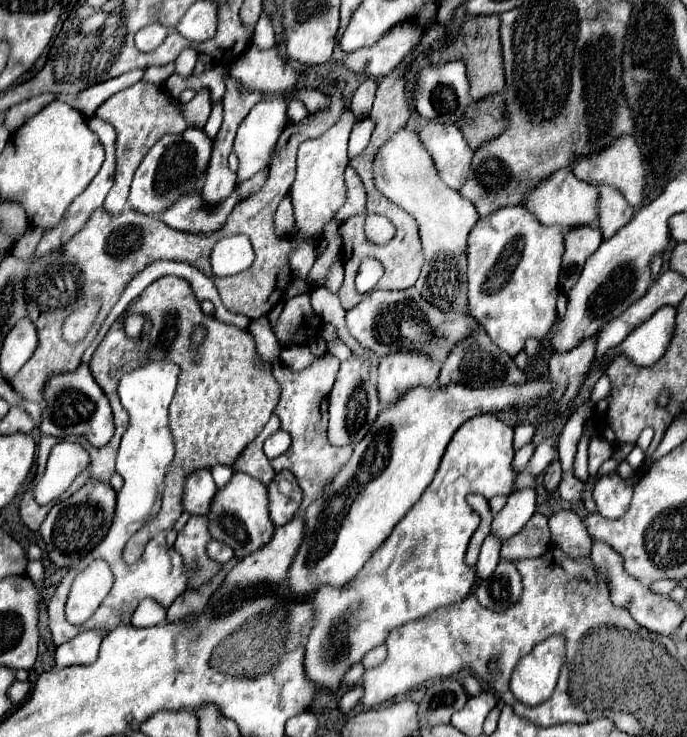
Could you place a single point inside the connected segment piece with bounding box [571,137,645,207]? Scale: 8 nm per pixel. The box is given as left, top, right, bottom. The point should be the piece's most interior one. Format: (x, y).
(621, 165)

